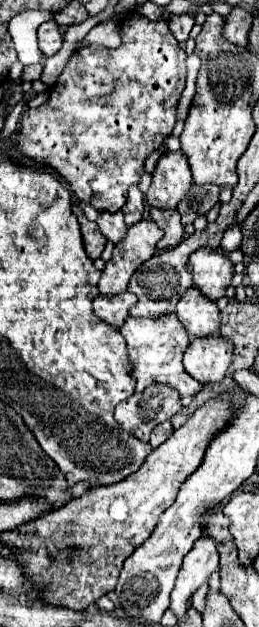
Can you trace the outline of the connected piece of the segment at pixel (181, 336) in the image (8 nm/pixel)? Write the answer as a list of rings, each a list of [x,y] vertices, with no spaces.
[[[175,314],[161,316],[159,320],[147,320],[147,318],[127,318],[121,326],[121,334],[127,340],[129,350],[129,362],[133,366],[131,376],[135,376],[135,394],[141,394],[143,388],[151,384],[171,384],[179,392],[181,398],[195,396],[203,386],[195,382],[183,368],[181,360],[189,344],[189,336]]]

